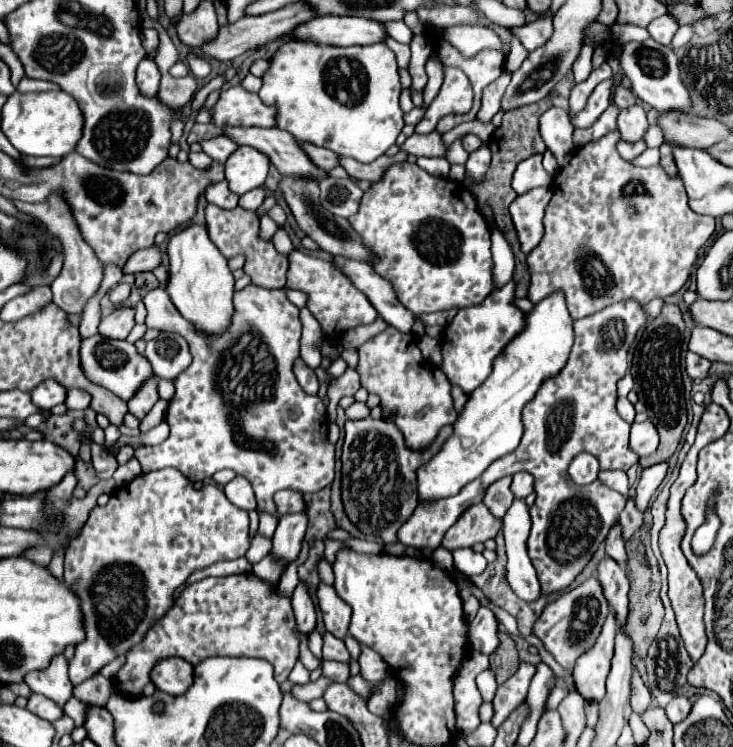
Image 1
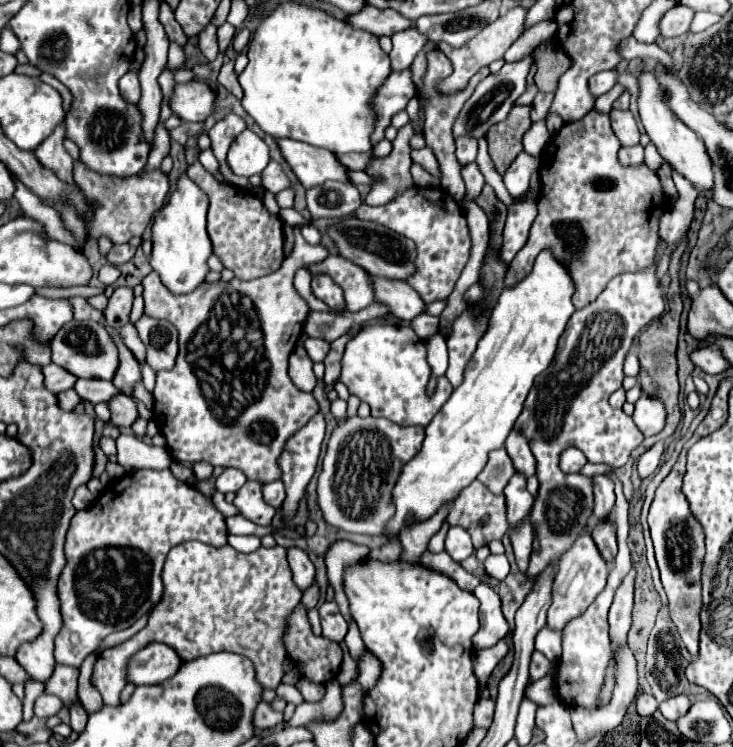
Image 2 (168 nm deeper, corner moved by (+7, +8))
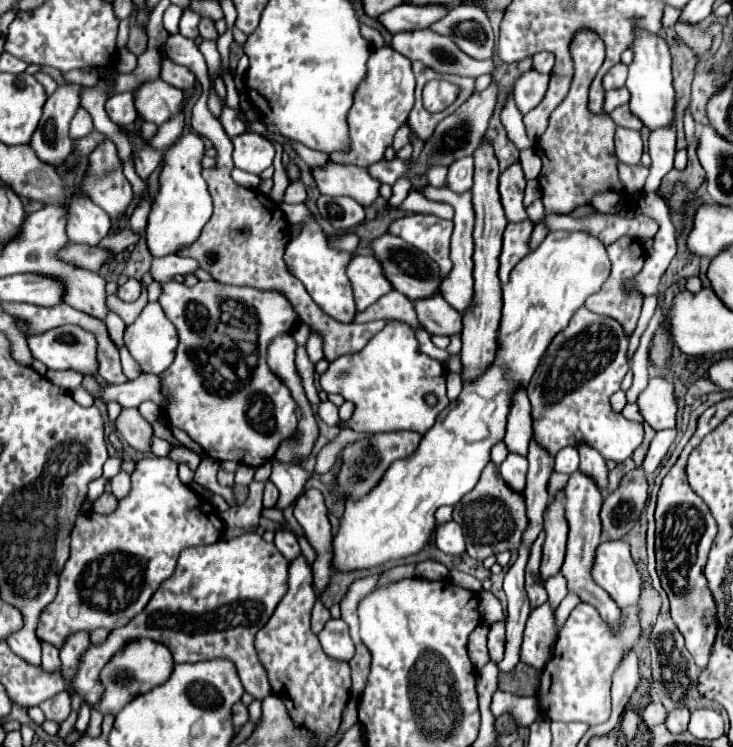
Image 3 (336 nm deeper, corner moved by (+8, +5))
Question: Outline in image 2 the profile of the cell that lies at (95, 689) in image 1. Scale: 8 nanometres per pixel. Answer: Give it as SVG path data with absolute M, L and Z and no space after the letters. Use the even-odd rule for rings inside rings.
M88 654L88 658L84 658L82 666L80 666L80 678L78 678L78 698L80 702L84 704L86 712L88 714L94 714L96 710L100 710L100 706L104 706L100 694L96 692L96 688L92 686L90 682L90 676L92 676L92 666L94 666L94 660L96 660L98 654Z

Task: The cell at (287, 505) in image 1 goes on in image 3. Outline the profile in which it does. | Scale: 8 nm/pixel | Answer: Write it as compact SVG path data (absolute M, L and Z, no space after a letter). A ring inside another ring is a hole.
M267 481L265 483L265 493L263 493L263 507L273 507L277 503L277 497L279 497L277 487L271 481Z

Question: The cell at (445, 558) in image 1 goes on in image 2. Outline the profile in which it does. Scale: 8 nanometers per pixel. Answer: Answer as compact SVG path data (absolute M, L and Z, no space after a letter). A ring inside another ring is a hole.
M444 520L442 522L442 528L430 538L430 544L428 544L428 550L430 552L444 552L444 538L446 538L446 532L448 532L448 522Z

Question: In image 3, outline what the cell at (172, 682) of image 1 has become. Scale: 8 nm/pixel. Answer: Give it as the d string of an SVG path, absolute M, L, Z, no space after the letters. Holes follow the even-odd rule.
M133 641L131 645L123 647L119 653L115 653L115 657L109 661L107 669L103 669L105 693L103 693L103 701L95 707L103 709L103 715L117 713L133 697L147 693L149 689L153 689L157 685L163 685L167 681L167 677L173 673L173 667L175 667L175 661L171 657L171 651L165 645L159 645L157 641Z

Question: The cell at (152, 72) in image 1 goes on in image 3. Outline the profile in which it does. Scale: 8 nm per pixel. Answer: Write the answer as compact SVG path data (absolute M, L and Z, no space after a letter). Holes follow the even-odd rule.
M125 91L125 93L115 93L107 105L105 105L109 117L113 123L117 125L125 125L125 127L131 127L133 121L137 119L137 111L135 111L135 99L133 99L133 93L131 91Z

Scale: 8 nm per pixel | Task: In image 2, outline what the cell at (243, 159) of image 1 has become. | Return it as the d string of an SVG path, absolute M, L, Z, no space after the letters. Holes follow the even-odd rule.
M248 128L232 142L228 150L228 164L232 172L240 176L258 174L268 166L268 162L270 162L268 144Z

